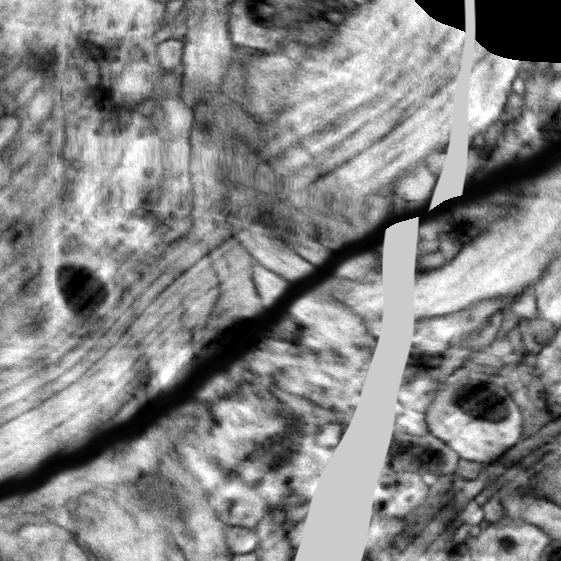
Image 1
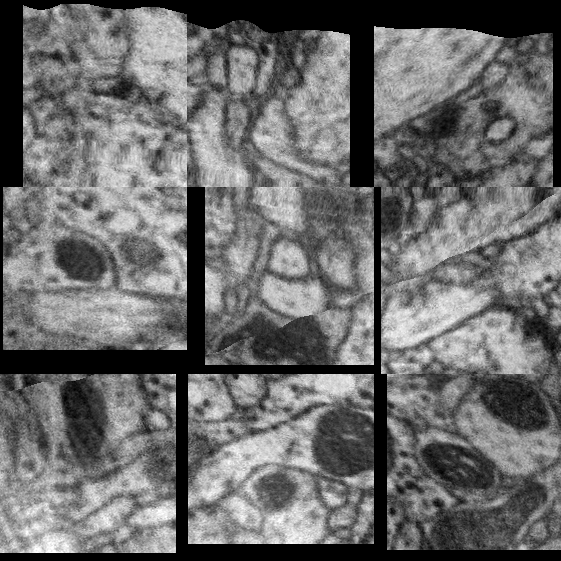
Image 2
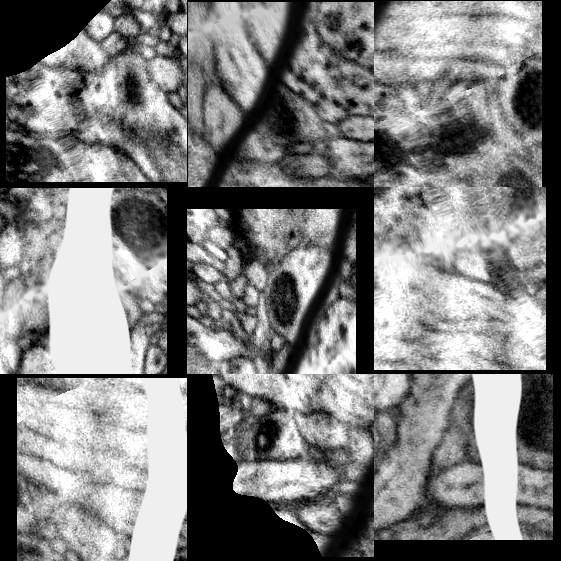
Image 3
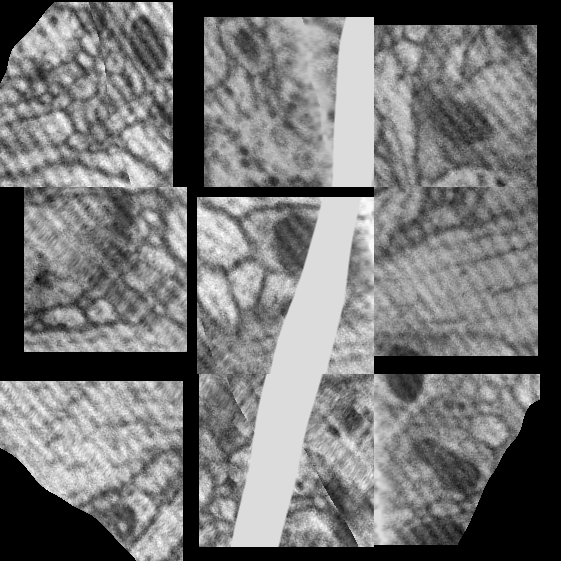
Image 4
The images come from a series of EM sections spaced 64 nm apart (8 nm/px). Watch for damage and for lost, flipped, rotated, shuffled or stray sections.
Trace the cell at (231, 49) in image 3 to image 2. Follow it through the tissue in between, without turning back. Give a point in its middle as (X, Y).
(309, 300)

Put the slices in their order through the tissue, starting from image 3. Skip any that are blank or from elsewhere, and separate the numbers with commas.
3, 4, 1, 2

